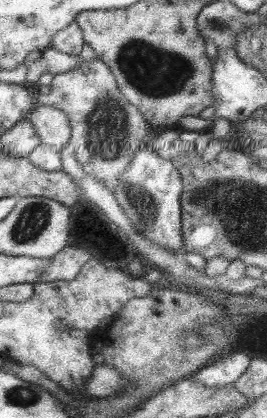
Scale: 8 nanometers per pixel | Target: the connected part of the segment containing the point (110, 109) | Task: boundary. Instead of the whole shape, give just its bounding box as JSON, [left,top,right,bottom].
[35,57,148,195]

